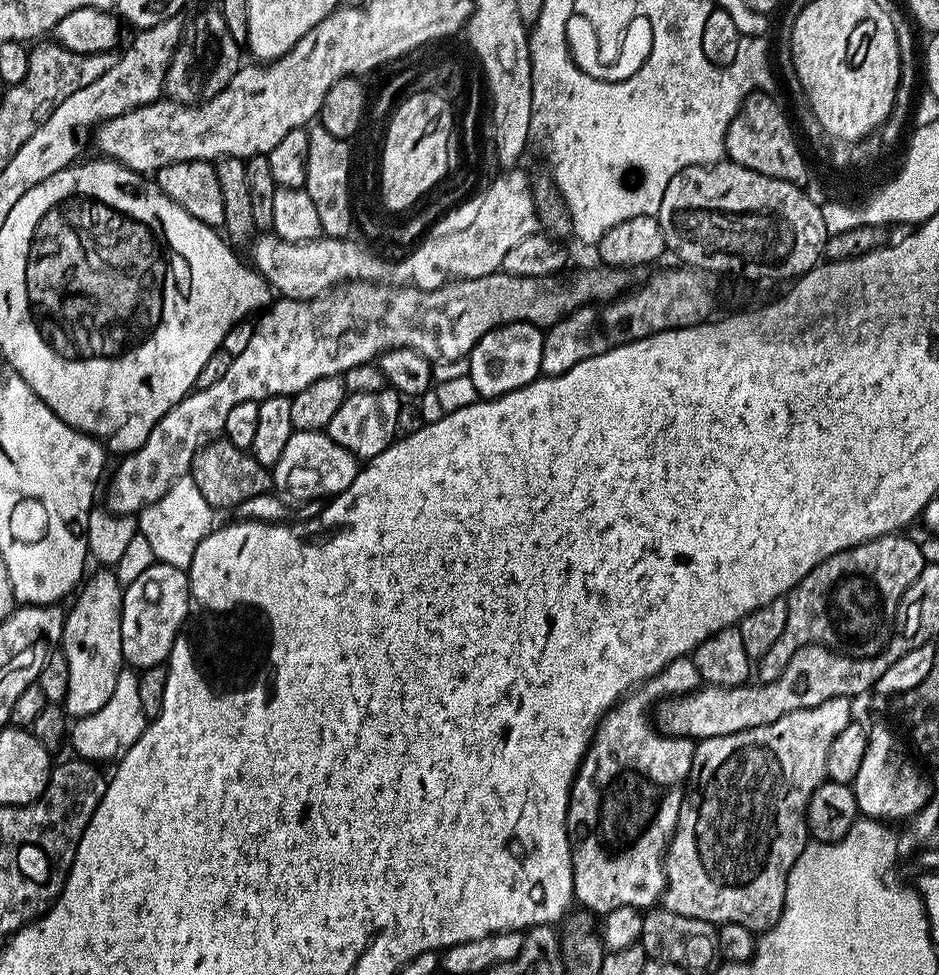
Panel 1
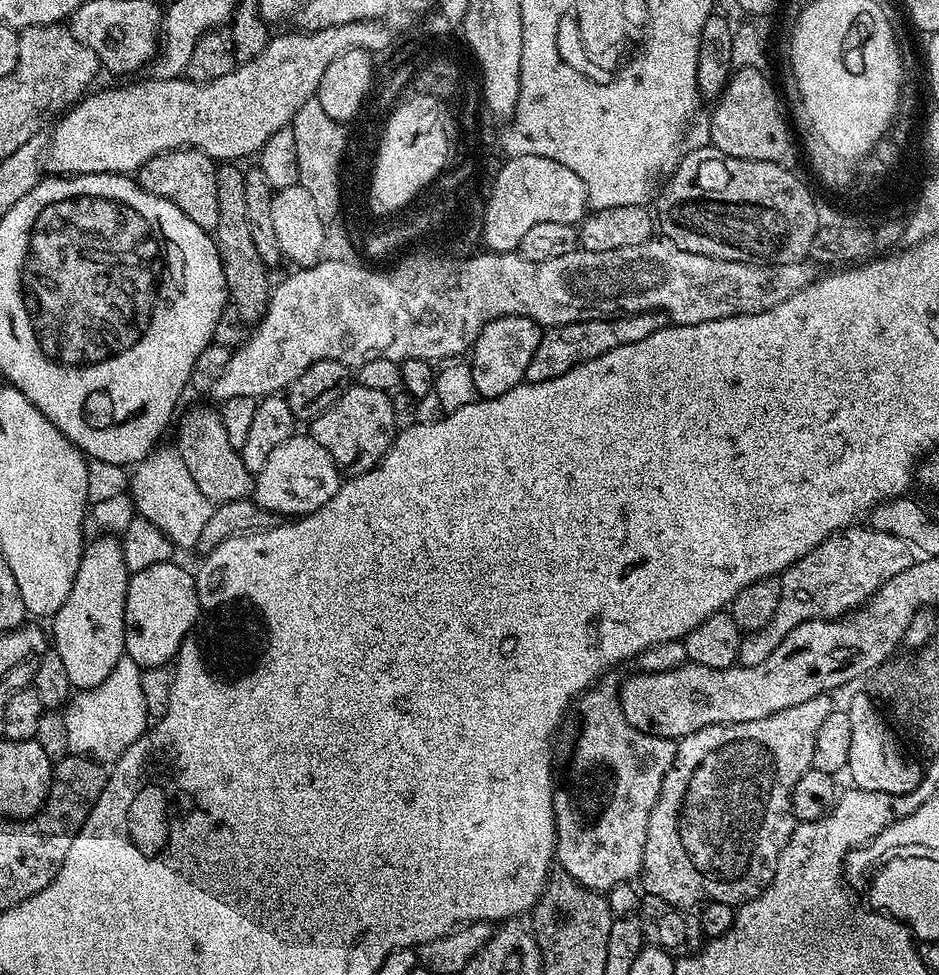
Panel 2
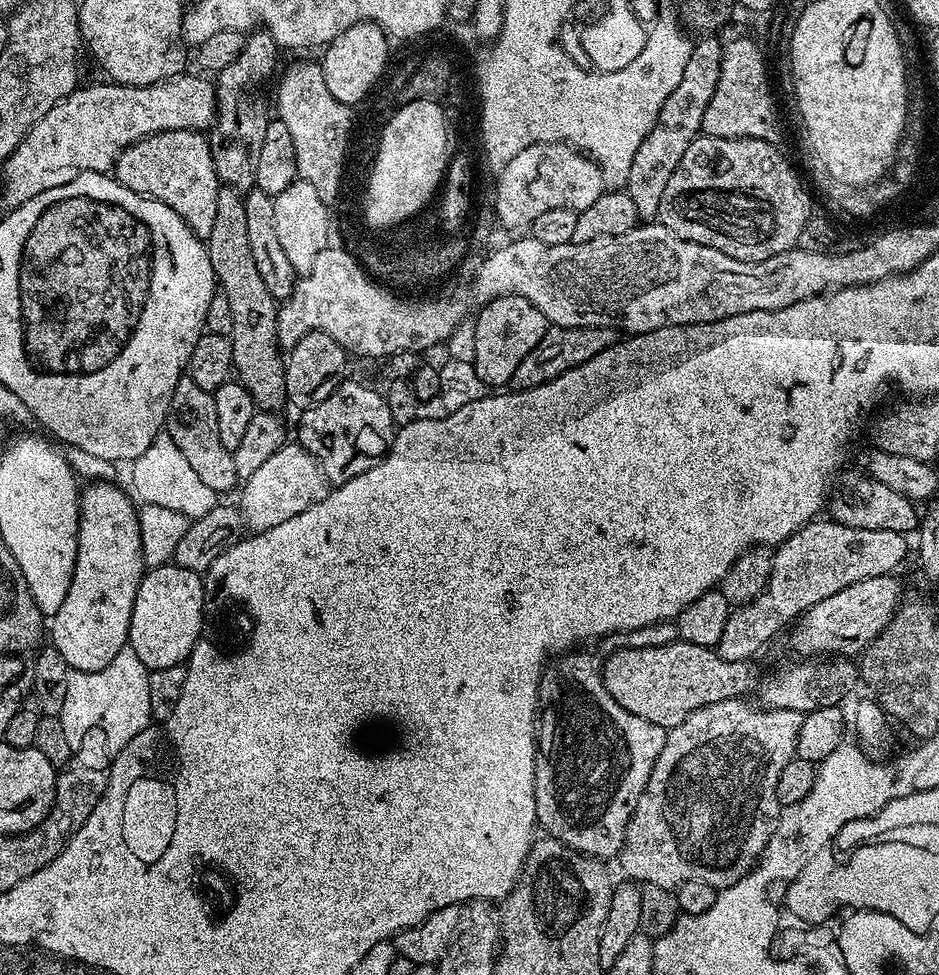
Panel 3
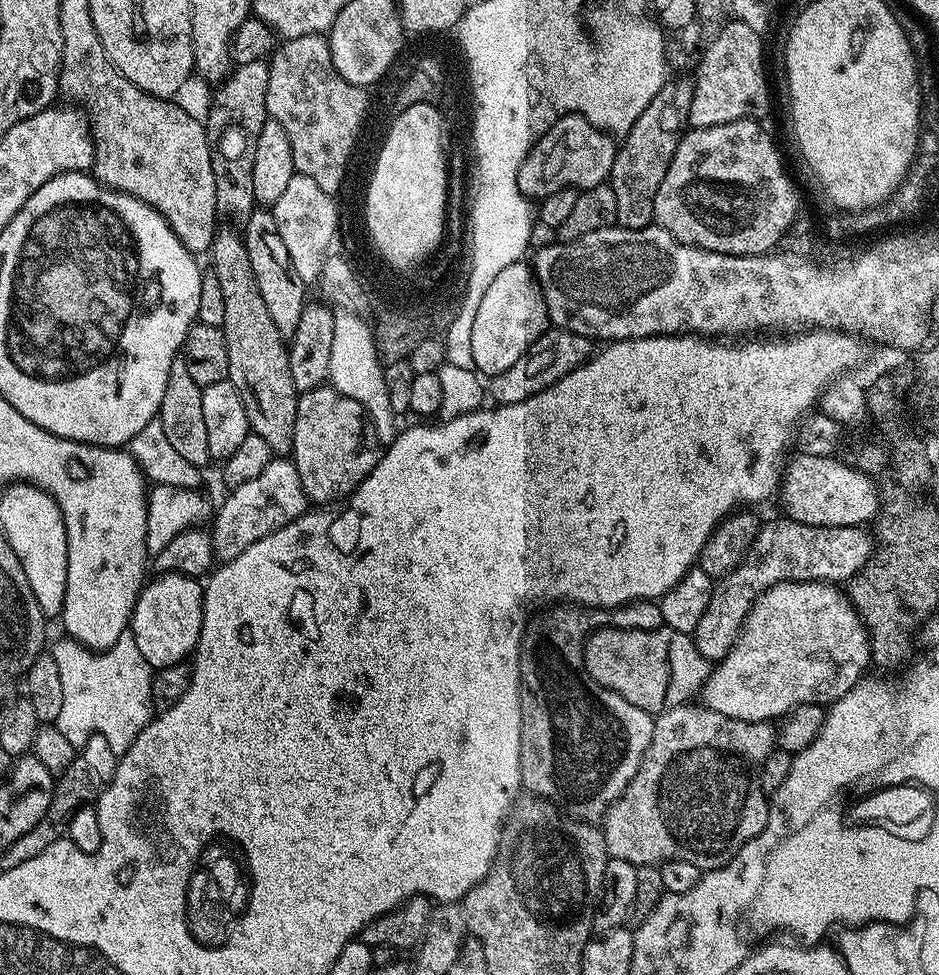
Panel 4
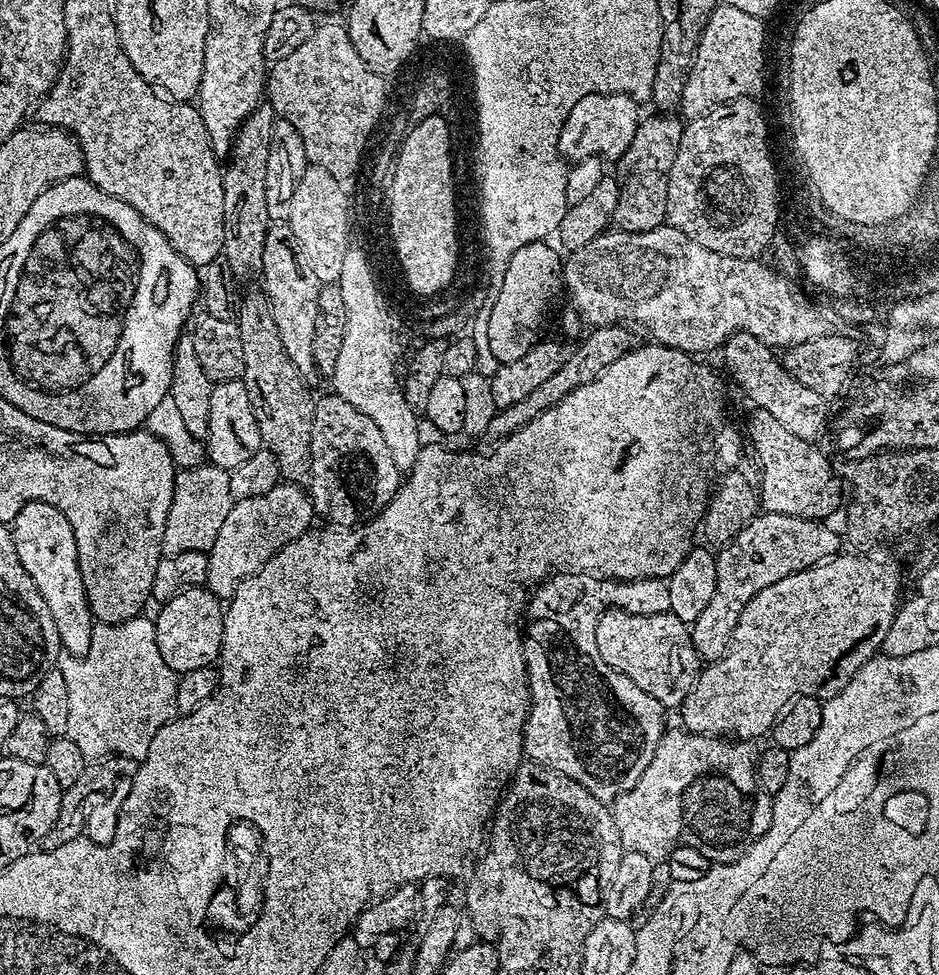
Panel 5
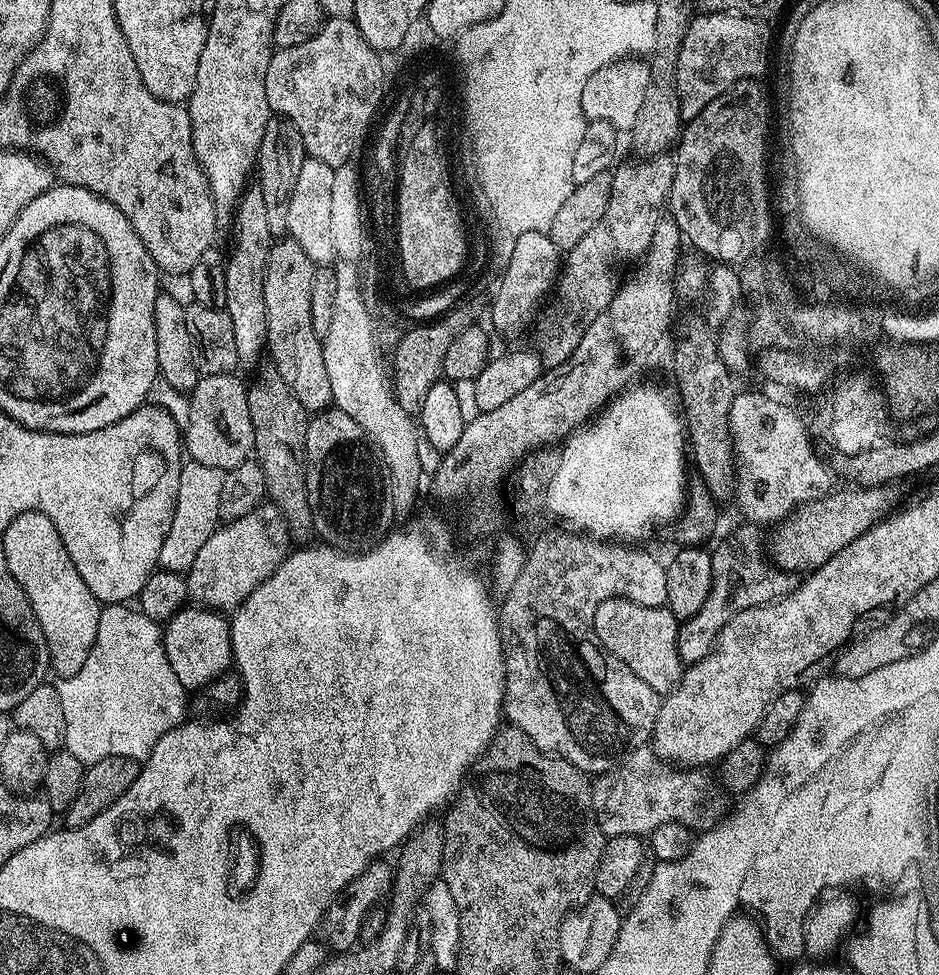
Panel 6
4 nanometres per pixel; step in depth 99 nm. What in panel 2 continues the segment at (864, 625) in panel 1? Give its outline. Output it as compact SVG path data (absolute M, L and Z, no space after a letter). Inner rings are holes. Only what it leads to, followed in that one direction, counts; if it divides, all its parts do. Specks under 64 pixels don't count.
M849 526L843 532L836 532L830 538L822 541L817 548L810 550L800 561L794 562L788 568L789 575L795 574L794 580L789 582L789 589L798 589L800 604L792 604L792 592L785 589L781 593L778 602L778 609L775 611L775 618L763 627L762 630L747 633L739 644L739 654L737 663L741 666L758 666L764 662L781 645L786 635L790 634L796 626L802 622L814 620L834 620L842 616L847 616L849 612L860 607L861 604L871 600L872 595L883 586L894 574L902 574L914 563L914 549L907 540L894 538L894 534L882 534L875 532L871 526Z

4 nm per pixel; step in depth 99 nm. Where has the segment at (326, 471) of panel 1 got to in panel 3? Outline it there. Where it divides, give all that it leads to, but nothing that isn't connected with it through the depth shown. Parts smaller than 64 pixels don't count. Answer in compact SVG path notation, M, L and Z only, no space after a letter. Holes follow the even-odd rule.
M286 442L282 445L255 474L250 474L250 478L243 481L241 488L244 489L240 492L240 500L238 499L240 520L243 527L245 524L249 528L247 531L252 534L270 530L282 522L287 522L289 518L294 518L294 514L302 514L302 510L310 510L310 506L317 504L330 491L329 485L320 473L320 467L314 462L314 458L296 442Z

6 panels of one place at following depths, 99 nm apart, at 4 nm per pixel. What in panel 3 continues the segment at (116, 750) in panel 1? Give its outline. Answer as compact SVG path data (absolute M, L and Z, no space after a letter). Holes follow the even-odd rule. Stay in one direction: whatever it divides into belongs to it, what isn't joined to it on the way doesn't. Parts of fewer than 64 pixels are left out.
M124 647L114 654L114 662L93 672L69 671L66 678L66 706L62 706L59 717L62 730L70 746L76 750L91 728L97 728L104 735L112 750L125 748L142 729L153 723L150 710L149 669L134 654L134 650Z

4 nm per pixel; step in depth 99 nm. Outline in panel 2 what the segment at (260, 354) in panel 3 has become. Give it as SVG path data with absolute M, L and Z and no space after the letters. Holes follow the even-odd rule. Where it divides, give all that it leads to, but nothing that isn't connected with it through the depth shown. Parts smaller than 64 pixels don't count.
M224 162L217 167L216 181L218 182L218 226L214 233L216 249L222 262L222 272L226 274L226 286L230 297L231 307L242 314L245 325L259 324L268 309L270 283L268 284L269 265L258 258L258 249L254 246L250 234L250 221L246 207L246 178L245 169L236 162Z

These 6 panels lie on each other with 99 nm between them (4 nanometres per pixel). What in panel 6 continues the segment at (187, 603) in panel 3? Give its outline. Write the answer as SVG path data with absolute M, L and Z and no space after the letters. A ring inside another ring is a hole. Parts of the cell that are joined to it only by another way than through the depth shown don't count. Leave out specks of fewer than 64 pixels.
M185 606L174 613L163 625L164 649L178 682L185 690L203 687L219 680L233 667L232 630L227 619L219 611L207 606Z

